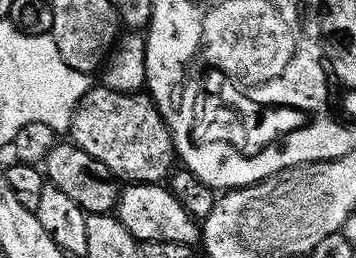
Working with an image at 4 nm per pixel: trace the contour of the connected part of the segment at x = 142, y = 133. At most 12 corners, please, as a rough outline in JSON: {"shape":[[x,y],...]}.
{"shape":[[95,87],[67,135],[102,181],[147,185],[166,154],[148,98]]}

